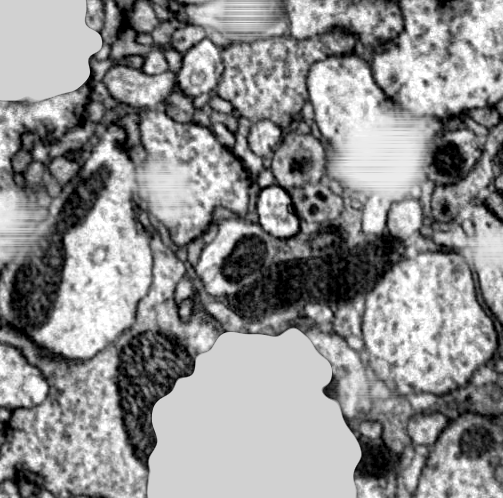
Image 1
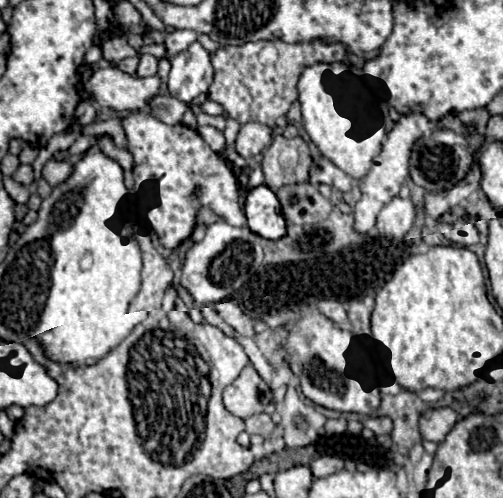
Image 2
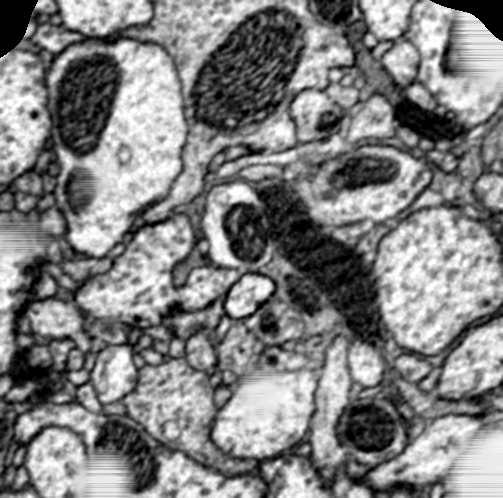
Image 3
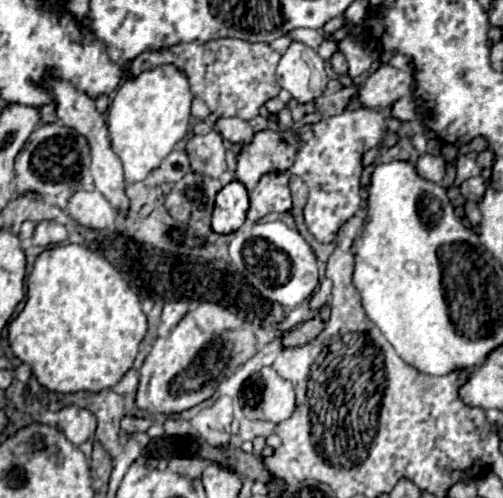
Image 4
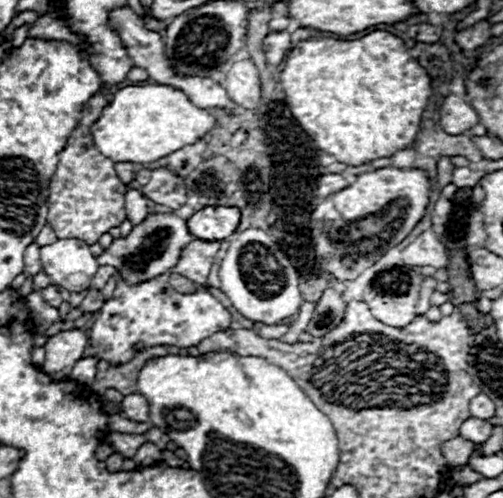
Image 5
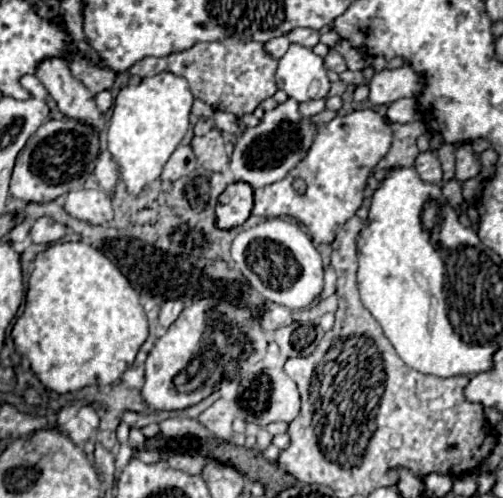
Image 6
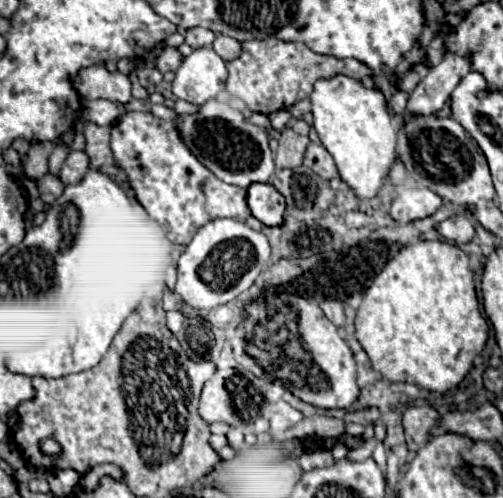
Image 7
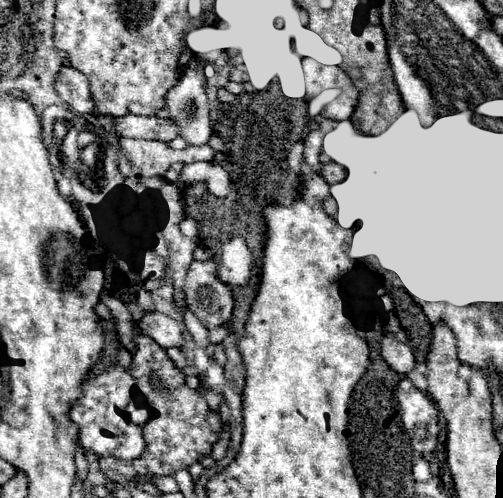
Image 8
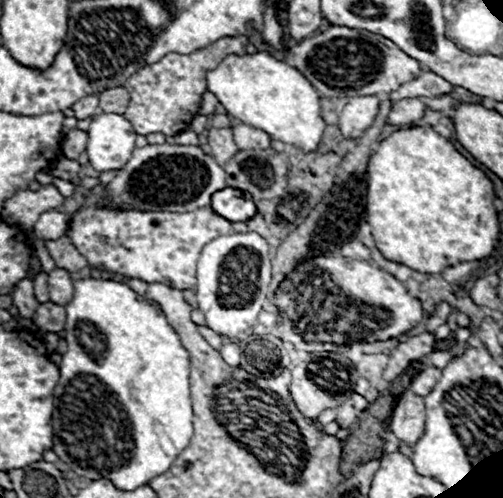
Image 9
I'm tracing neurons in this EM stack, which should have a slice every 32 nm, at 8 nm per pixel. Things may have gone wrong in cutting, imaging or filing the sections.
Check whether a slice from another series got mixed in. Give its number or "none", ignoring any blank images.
8

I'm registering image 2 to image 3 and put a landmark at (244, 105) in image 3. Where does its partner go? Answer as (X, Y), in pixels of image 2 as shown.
(181, 365)

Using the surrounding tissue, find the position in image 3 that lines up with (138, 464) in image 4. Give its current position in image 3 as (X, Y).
(460, 126)

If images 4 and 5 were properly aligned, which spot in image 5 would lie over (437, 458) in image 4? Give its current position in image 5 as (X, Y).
(418, 474)

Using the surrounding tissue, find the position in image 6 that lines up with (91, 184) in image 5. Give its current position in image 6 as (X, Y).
(219, 79)

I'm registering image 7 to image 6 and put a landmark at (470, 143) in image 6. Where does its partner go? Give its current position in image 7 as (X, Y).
(32, 143)

